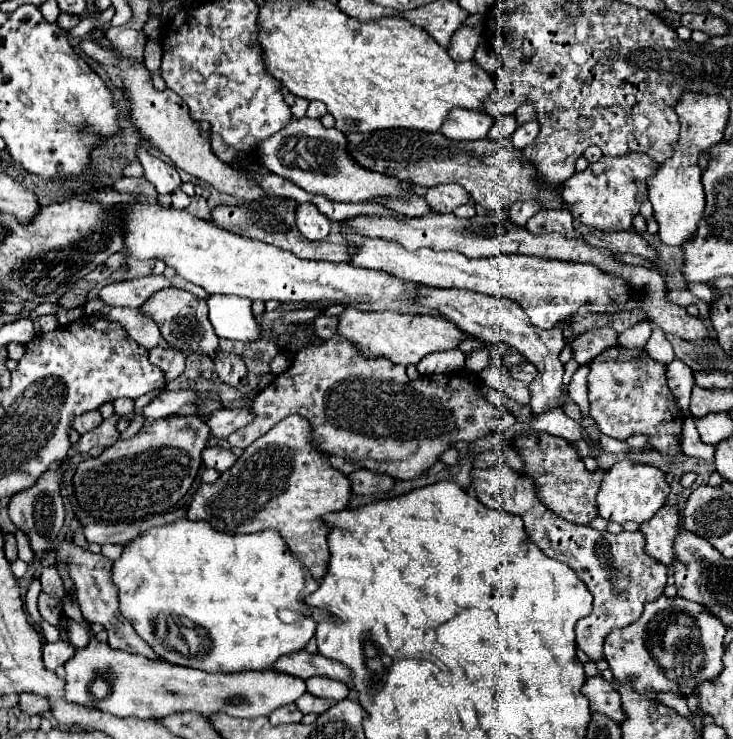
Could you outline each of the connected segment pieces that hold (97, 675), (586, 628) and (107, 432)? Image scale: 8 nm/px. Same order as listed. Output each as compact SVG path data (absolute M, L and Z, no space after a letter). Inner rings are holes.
M91 639L89 647L77 649L75 657L65 663L65 697L71 703L93 707L99 711L107 711L119 717L141 717L141 719L157 719L165 717L175 711L195 711L201 715L211 715L211 713L227 713L231 717L245 717L245 719L255 719L255 717L265 717L271 715L277 707L287 705L297 701L305 693L305 681L287 673L275 673L271 669L265 671L237 671L237 673L203 673L199 669L189 669L189 667L179 667L171 665L167 661L149 661L143 655L133 655L127 651L115 651L107 643L99 643ZM97 679L103 679L109 683L109 693L105 697L97 697L93 693L93 683Z
M499 463L489 469L473 469L471 471L471 485L475 487L477 499L489 509L501 509L513 515L519 515L525 521L527 537L551 559L559 559L569 565L577 577L589 587L593 595L593 611L585 619L579 619L575 625L577 645L589 655L591 661L603 659L603 639L605 635L621 621L621 627L631 625L643 613L643 605L655 601L663 595L665 581L667 581L667 567L643 551L645 537L641 531L629 533L623 531L613 535L609 531L597 531L589 525L575 525L563 521L557 513L551 513L537 497L533 483L527 475L515 473L511 467ZM621 571L629 575L623 581L625 591L615 595L611 589L611 575Z
M131 411L131 415L111 415L109 419L105 419L97 429L93 429L93 431L89 431L89 433L85 433L85 435L81 435L81 441L77 443L77 445L73 445L73 449L77 451L77 453L87 453L89 449L93 449L93 447L111 447L113 443L115 443L115 427L117 427L117 423L119 421L127 421L127 423L131 423L133 419L135 419L135 411Z

